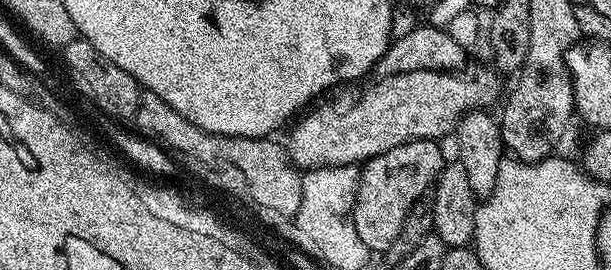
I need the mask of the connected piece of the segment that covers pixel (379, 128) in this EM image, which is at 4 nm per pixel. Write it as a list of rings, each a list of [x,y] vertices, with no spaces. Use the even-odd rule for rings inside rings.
[[[477,65],[466,77],[460,77],[462,74],[457,71],[423,70],[374,80],[374,85],[342,113],[337,109],[317,109],[307,117],[302,116],[292,126],[293,134],[290,135],[289,141],[287,140],[291,160],[301,171],[318,169],[324,165],[360,166],[369,158],[383,155],[383,151],[391,151],[391,147],[399,147],[408,141],[437,141],[448,133],[450,136],[465,114],[488,110],[493,107],[489,105],[495,104],[497,100],[498,104],[502,100],[503,89],[501,93],[501,81],[497,78],[498,70],[489,65],[488,67]]]

